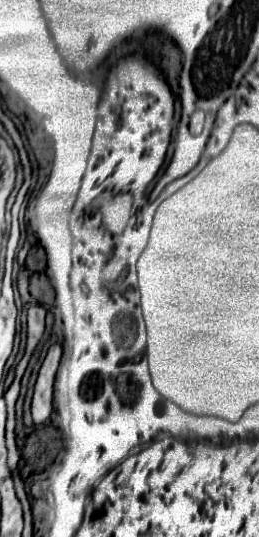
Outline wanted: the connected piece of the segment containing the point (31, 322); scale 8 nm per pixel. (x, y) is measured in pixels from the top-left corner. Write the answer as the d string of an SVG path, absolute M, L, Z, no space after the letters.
M31 305L27 311L27 357L33 353L35 345L43 337L45 331L45 309L41 305Z

